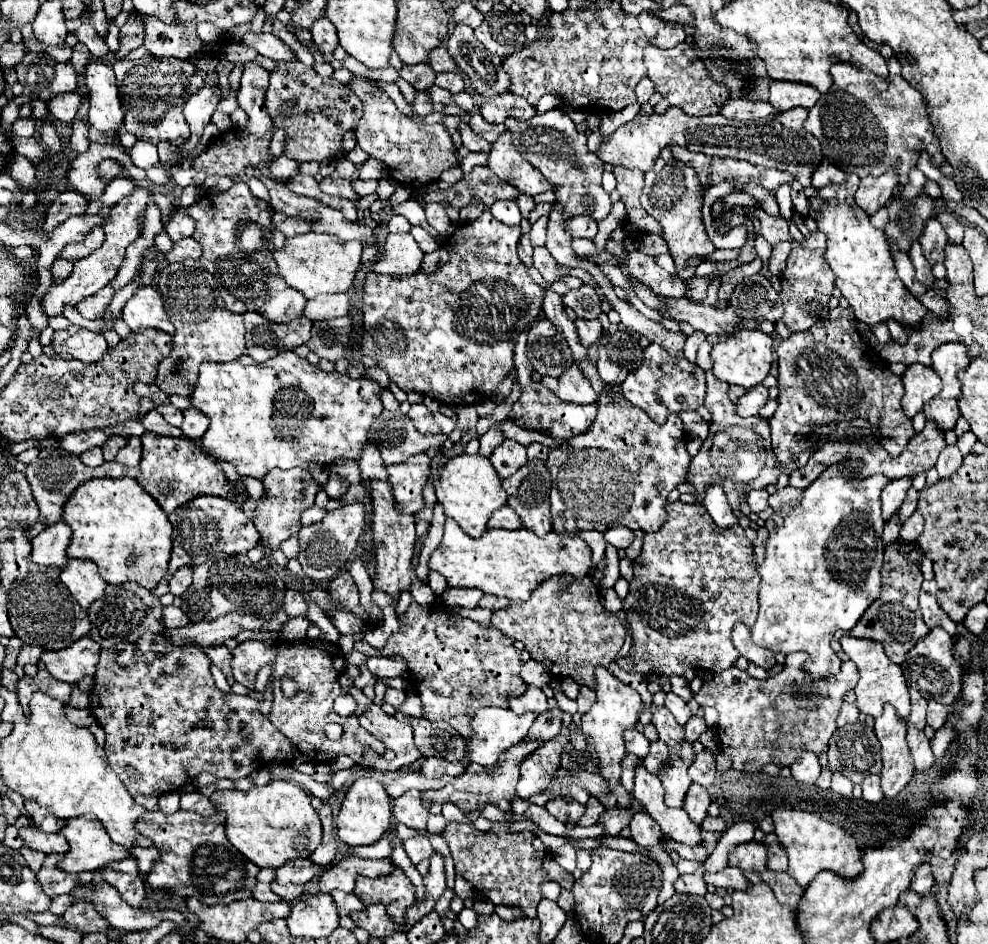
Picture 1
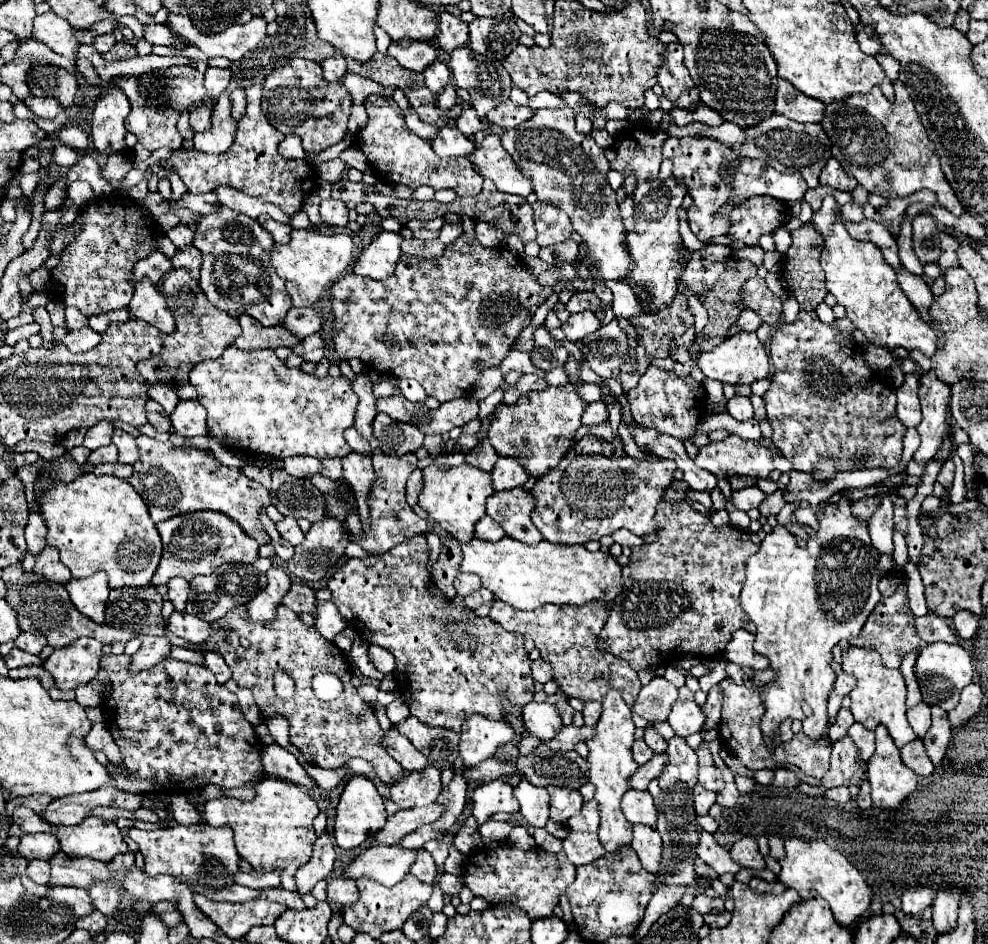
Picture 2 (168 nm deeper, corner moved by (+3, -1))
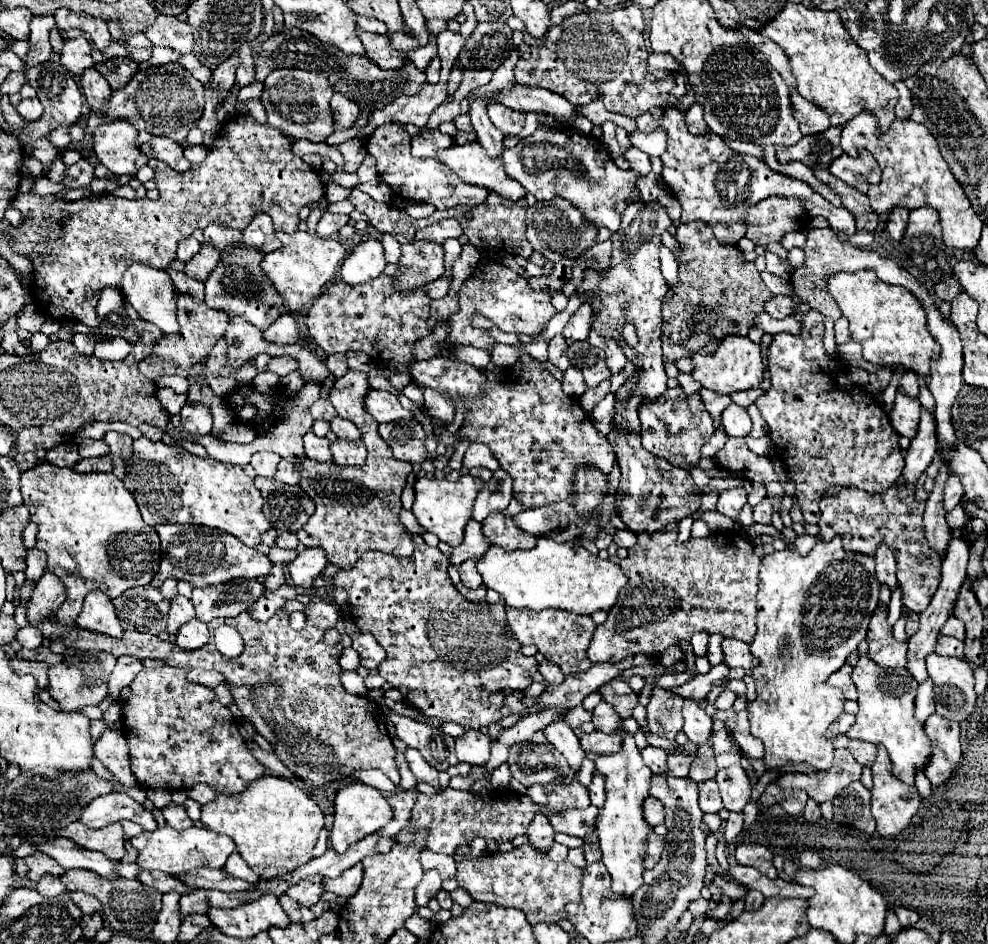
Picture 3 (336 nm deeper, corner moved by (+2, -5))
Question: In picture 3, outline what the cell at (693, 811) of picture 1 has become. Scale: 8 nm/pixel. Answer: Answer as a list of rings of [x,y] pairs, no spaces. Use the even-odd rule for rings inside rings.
[[[715,780],[699,782],[699,806],[703,812],[719,812],[723,808]]]

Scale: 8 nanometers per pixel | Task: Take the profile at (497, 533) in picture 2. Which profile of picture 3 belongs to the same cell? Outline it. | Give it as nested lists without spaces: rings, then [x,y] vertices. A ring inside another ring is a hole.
[[[469,520],[469,524],[465,526],[465,540],[461,546],[451,548],[451,564],[461,564],[469,558],[481,558],[487,548],[491,546],[489,538],[483,534],[483,526],[475,520]]]

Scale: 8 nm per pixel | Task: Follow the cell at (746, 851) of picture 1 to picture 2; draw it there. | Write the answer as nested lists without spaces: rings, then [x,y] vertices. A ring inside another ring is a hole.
[[[740,838],[732,850],[730,850],[730,856],[742,864],[744,868],[758,868],[758,870],[764,870],[766,868],[766,862],[764,862],[764,856],[760,854],[758,850],[758,842],[754,838]]]

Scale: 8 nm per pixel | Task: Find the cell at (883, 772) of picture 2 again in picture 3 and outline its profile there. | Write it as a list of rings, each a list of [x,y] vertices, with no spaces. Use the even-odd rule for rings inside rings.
[[[877,746],[877,760],[871,766],[873,770],[873,788],[871,788],[871,812],[877,822],[877,832],[881,836],[897,836],[903,828],[909,826],[911,818],[915,816],[921,796],[915,786],[901,782],[897,776],[893,776],[893,764],[885,752],[885,748]]]

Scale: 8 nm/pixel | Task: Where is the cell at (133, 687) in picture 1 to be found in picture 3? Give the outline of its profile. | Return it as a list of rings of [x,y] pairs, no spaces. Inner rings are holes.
[[[163,666],[157,670],[143,668],[129,686],[131,696],[123,702],[121,728],[125,732],[131,756],[131,772],[143,790],[189,790],[191,786],[205,782],[225,796],[237,796],[247,790],[253,780],[265,776],[265,766],[253,758],[243,740],[235,718],[227,706],[217,700],[213,688],[193,684],[187,680],[185,668]]]

